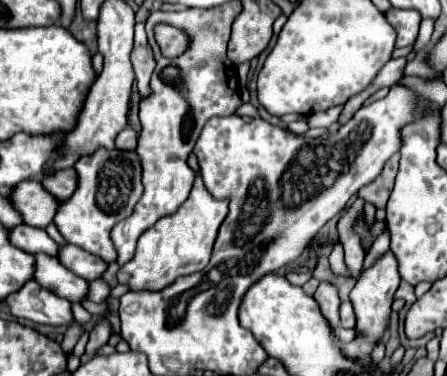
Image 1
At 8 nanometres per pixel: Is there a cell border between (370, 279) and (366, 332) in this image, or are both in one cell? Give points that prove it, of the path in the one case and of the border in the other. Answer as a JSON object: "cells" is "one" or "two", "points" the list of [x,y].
{"cells":"one","points":[[367,306]]}

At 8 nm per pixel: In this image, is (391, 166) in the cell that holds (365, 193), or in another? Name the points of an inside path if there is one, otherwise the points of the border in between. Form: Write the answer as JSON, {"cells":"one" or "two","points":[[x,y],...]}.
{"cells":"one","points":[[382,182]]}

